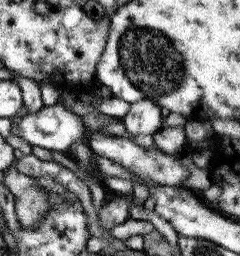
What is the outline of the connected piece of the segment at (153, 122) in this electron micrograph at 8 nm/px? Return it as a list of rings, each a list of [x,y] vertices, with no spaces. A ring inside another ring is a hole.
[[[149,99],[130,104],[122,117],[126,131],[133,136],[155,135],[162,127],[161,106]]]

